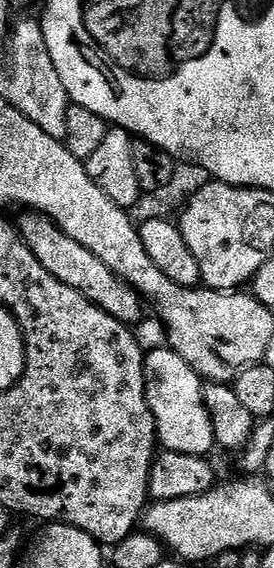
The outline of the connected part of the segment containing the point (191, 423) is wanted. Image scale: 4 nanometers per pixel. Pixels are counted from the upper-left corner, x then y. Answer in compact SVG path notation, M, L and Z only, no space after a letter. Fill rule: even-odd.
M161 346L145 356L146 400L158 430L157 442L165 450L181 455L209 456L209 451L215 450L216 444L213 425L202 396L204 380L194 372L192 365L188 365L188 361L184 361L184 357L180 357L180 353L171 351L169 346Z

